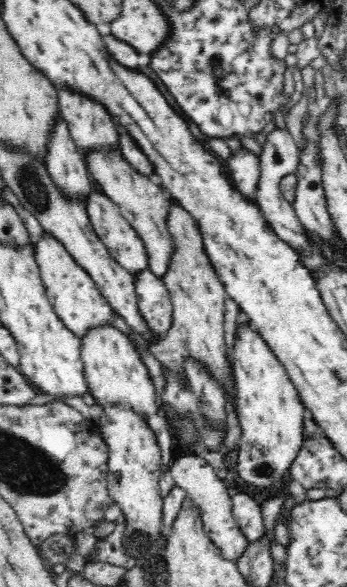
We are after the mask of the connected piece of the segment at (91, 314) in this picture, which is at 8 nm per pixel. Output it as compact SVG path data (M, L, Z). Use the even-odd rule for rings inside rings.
M43 228L42 234L36 238L32 247L32 254L38 263L45 295L50 299L54 310L70 330L73 330L81 338L88 326L112 321L110 303L105 296L102 296L90 273L81 264L78 264L78 261L69 253L69 249L57 236Z

